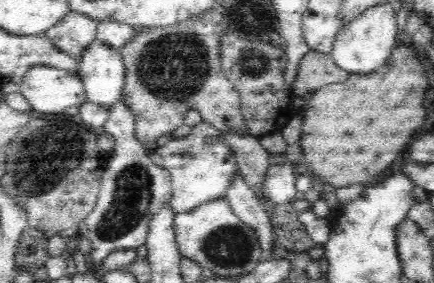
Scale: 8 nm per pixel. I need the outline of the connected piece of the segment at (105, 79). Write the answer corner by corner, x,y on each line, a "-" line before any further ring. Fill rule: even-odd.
95,39
82,54
78,72
87,101
110,109
123,101
125,66
121,53

